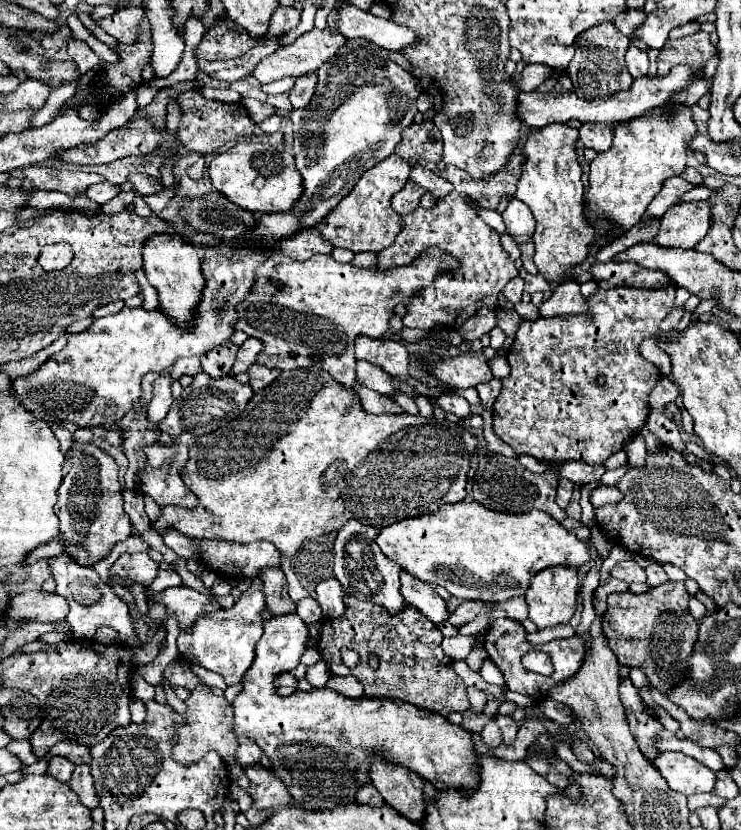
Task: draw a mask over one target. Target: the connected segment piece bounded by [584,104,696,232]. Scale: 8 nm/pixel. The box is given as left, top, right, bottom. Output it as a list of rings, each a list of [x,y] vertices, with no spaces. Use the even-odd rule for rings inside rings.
[[[668,104],[668,114],[650,114],[632,120],[630,124],[618,124],[614,128],[612,148],[600,152],[590,164],[590,188],[584,194],[586,218],[606,218],[622,232],[630,230],[642,220],[646,206],[660,192],[662,184],[670,176],[678,176],[686,168],[686,146],[696,134],[690,108],[682,104]]]

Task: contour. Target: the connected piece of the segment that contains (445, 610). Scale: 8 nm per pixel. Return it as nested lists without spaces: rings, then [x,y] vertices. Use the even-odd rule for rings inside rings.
[[[406,572],[400,574],[400,580],[402,580],[402,596],[410,606],[418,608],[434,624],[442,624],[450,618],[452,612],[450,612],[446,600],[442,600],[430,584],[420,582],[418,578],[414,578]]]

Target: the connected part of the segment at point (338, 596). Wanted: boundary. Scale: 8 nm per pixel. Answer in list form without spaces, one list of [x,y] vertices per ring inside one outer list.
[[[328,578],[328,580],[322,580],[318,586],[316,586],[316,600],[322,608],[322,614],[324,618],[334,618],[334,616],[340,616],[342,610],[344,610],[344,592],[342,592],[342,586],[336,578]]]

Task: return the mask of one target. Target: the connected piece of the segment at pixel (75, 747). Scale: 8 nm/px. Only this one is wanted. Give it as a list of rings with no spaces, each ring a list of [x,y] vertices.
[[[58,742],[50,748],[50,752],[46,754],[46,758],[52,756],[62,756],[66,760],[70,760],[72,764],[90,764],[90,748],[80,746],[76,742]]]

